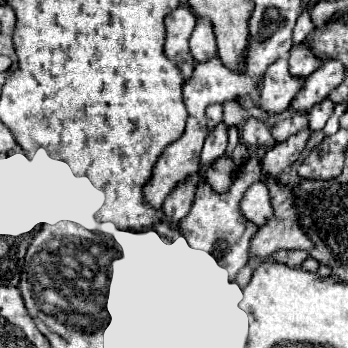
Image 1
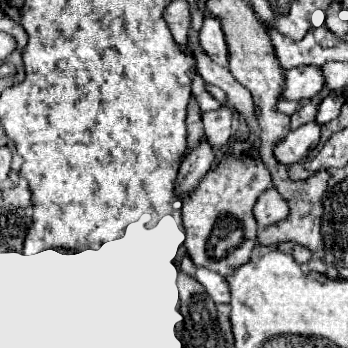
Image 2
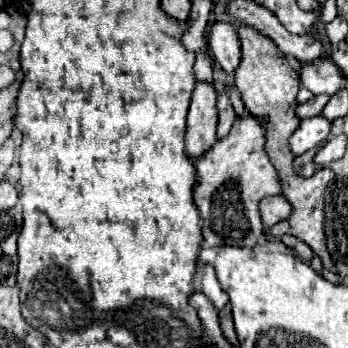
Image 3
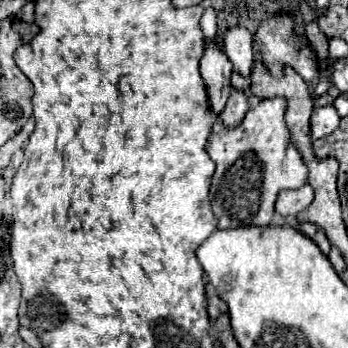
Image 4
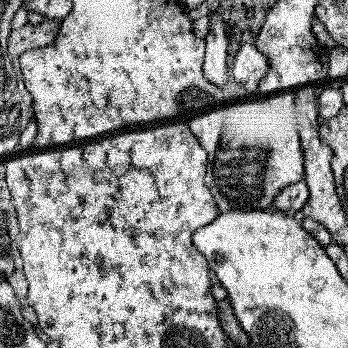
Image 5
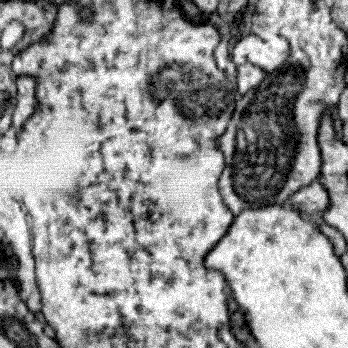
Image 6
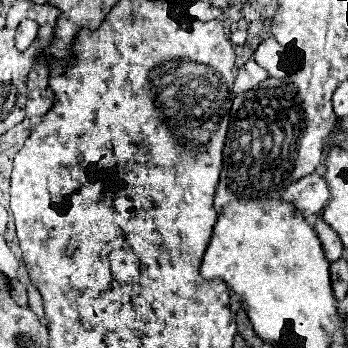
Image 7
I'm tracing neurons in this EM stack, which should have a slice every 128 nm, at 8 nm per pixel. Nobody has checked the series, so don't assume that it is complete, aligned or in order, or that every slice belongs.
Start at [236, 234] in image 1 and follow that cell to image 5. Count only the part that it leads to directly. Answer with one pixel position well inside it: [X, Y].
[297, 67]

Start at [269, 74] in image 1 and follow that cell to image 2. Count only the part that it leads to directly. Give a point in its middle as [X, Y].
[302, 83]

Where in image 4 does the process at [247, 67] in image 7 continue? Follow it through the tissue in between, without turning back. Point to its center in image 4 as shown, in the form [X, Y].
[238, 105]

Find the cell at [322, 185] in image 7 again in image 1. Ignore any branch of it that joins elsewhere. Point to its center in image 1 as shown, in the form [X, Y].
[256, 206]

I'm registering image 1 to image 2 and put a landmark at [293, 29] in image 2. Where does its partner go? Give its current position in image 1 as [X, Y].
[293, 29]

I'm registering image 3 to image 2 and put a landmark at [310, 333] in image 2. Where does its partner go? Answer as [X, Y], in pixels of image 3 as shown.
[308, 335]

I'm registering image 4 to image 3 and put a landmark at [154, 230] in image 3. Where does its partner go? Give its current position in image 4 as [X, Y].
[148, 233]

